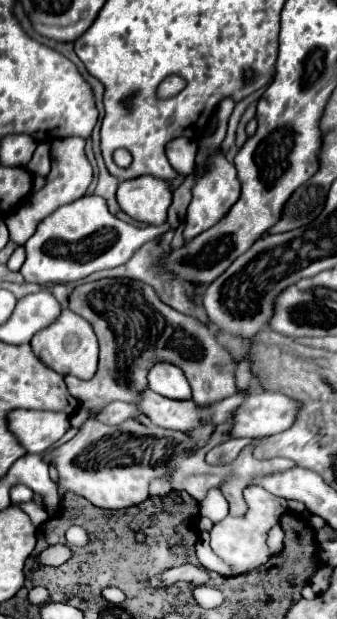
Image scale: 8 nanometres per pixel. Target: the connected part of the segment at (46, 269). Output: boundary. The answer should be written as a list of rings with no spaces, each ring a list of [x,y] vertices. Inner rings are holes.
[[[188,175],[184,187],[173,192],[172,203],[168,209],[168,216],[164,225],[150,225],[150,227],[134,227],[126,221],[120,221],[108,211],[108,205],[98,195],[84,195],[64,207],[58,207],[50,213],[44,221],[38,223],[36,233],[24,243],[26,261],[20,269],[24,281],[28,283],[66,283],[78,281],[88,277],[94,271],[118,267],[126,263],[148,239],[154,239],[168,229],[176,229],[185,217],[187,207],[192,199],[192,175]],[[86,239],[88,241],[82,241]]]

